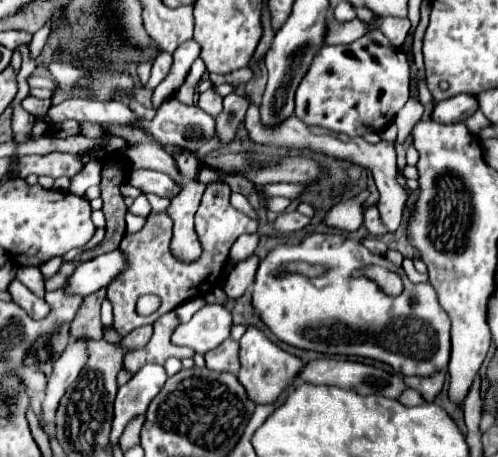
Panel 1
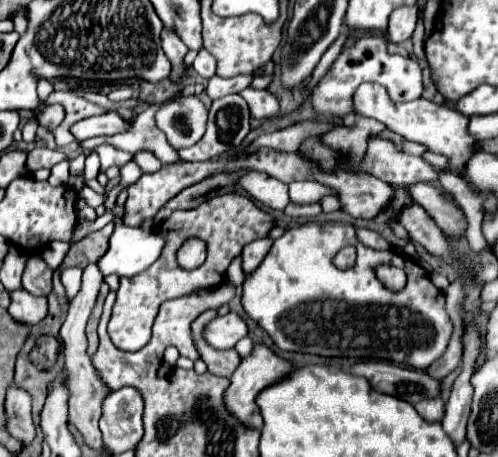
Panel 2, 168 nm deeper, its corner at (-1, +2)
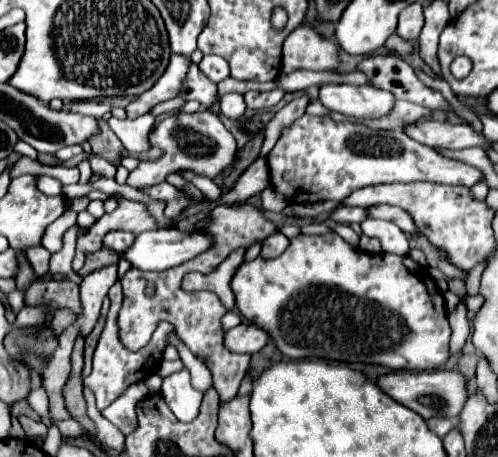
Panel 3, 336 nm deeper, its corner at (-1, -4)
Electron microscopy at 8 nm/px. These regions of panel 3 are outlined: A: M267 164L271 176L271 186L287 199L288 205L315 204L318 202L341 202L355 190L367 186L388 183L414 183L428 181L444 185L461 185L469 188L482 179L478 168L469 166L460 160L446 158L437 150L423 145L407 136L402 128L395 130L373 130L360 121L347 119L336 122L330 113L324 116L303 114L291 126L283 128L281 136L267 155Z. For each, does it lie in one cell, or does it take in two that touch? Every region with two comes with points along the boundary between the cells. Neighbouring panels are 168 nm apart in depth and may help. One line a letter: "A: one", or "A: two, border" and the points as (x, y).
A: one

